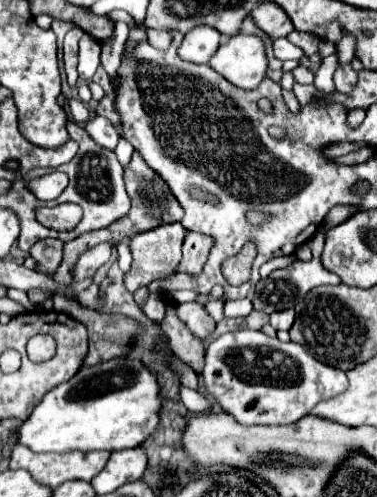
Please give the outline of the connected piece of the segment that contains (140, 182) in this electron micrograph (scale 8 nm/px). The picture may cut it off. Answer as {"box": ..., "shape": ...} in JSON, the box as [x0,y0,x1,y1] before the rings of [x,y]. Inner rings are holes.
{"box":[56,153,184,283],"shape":[[[138,153],[132,155],[132,161],[130,161],[128,169],[124,171],[124,181],[126,181],[128,197],[130,197],[130,201],[132,201],[132,207],[130,207],[128,215],[124,215],[122,219],[114,221],[114,223],[108,227],[108,231],[104,231],[104,229],[88,231],[88,233],[84,233],[84,235],[76,237],[74,241],[66,243],[66,245],[64,245],[64,259],[62,259],[60,267],[56,269],[56,281],[72,283],[72,277],[70,277],[68,271],[70,271],[72,265],[76,263],[76,257],[78,257],[80,253],[84,253],[86,249],[98,245],[98,243],[112,243],[112,241],[114,241],[114,243],[118,245],[120,241],[130,241],[130,237],[136,235],[136,233],[150,231],[150,229],[154,229],[154,227],[158,227],[158,225],[176,223],[176,221],[182,219],[182,215],[184,215],[182,207],[180,207],[178,201],[172,197],[172,193],[170,193],[170,189],[164,185],[164,181],[162,181],[160,177],[156,177],[156,173],[152,173],[152,169],[148,169],[148,165],[144,165],[144,159],[142,159]]]}

